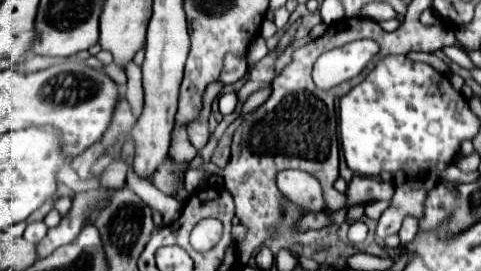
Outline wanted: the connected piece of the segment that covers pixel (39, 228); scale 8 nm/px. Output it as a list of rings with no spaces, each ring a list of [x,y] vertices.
[[[32,222],[32,224],[28,224],[26,226],[26,230],[24,230],[24,240],[28,240],[28,242],[32,242],[32,244],[38,244],[44,236],[46,236],[46,224],[44,222]]]

